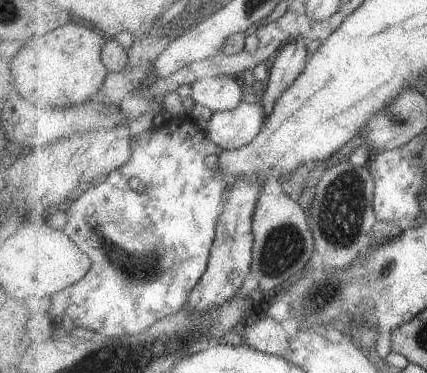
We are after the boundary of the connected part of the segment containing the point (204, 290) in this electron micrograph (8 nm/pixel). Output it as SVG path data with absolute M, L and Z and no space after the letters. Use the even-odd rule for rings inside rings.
M238 178L234 187L225 194L221 213L213 243L210 261L200 283L191 291L185 307L206 311L214 306L221 306L243 291L243 282L252 272L254 232L252 227L254 212L261 197L261 184L251 183Z

